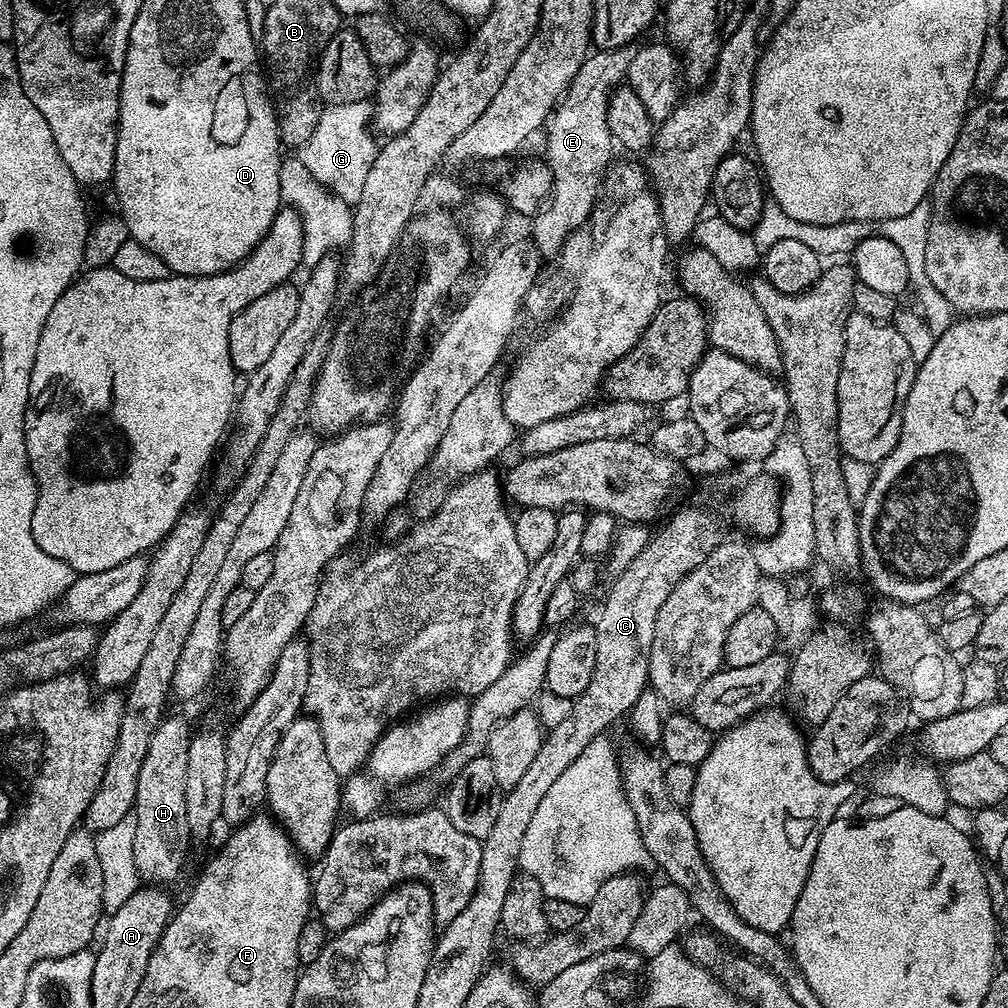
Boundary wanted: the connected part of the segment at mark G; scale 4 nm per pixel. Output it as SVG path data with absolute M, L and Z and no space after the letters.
M368 100L327 105L318 118L318 126L314 126L314 134L310 134L298 152L314 178L351 206L362 198L366 174L370 174L370 166L378 151L378 140L370 127L372 110L373 105Z

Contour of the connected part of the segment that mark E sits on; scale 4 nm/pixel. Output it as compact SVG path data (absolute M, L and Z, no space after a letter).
M626 47L596 50L589 54L546 121L548 137L544 140L544 148L548 151L546 167L552 176L552 186L550 199L530 220L530 240L537 249L545 248L551 254L555 253L569 233L585 223L584 219L596 202L600 178L605 177L613 161L614 141L608 129L608 98L613 88L627 77L633 53L631 47Z

